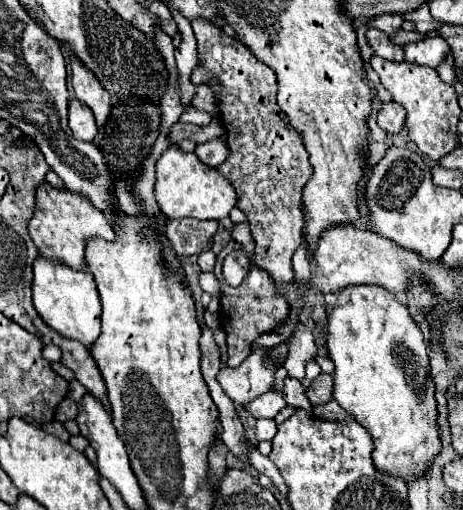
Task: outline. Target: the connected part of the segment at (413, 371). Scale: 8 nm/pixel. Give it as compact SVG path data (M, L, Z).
M360 284L344 288L336 294L336 306L328 314L328 354L336 364L334 370L334 398L336 402L362 424L372 440L374 466L392 476L400 476L406 482L412 476L422 476L430 462L440 452L438 424L436 424L436 400L434 400L434 380L430 376L430 358L424 344L420 328L412 322L404 302L388 292L386 288L374 284Z

